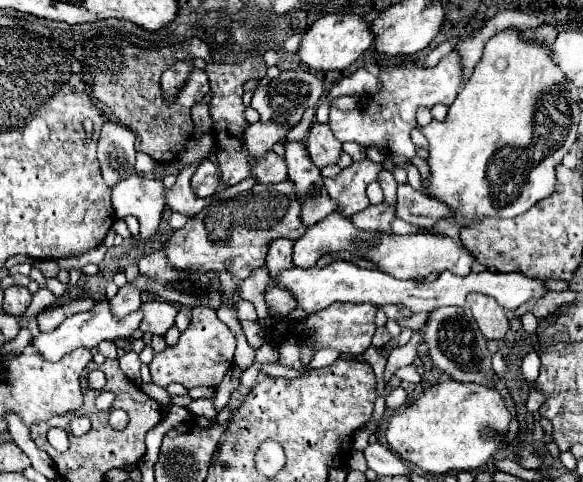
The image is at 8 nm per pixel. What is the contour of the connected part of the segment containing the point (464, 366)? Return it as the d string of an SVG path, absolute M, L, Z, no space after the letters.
M445 306L435 308L435 312L429 312L429 318L425 326L421 328L423 344L427 346L427 354L431 362L445 372L451 380L457 382L475 382L487 388L497 388L495 380L497 374L491 366L491 352L487 350L487 338L477 328L477 322L473 320L473 314L469 308L457 308L457 306Z

